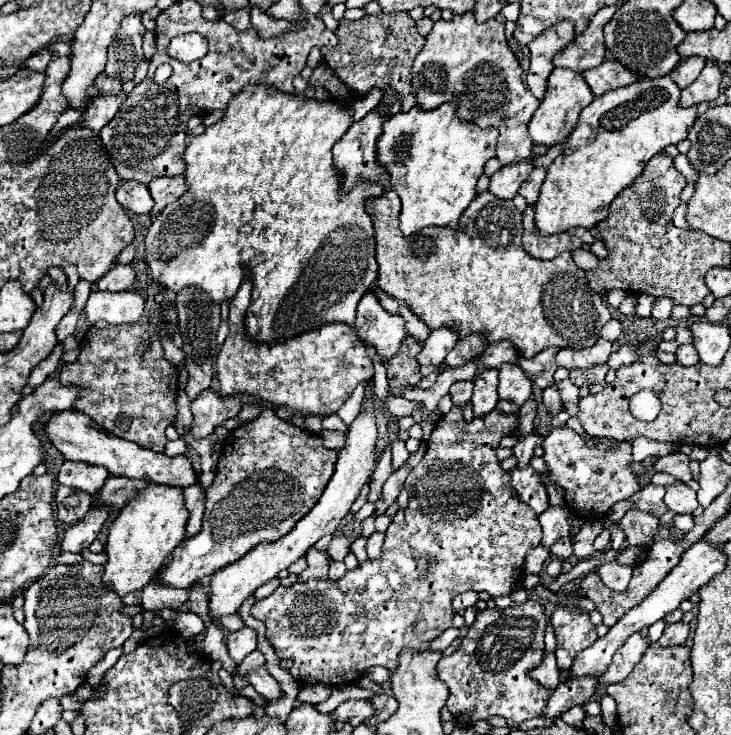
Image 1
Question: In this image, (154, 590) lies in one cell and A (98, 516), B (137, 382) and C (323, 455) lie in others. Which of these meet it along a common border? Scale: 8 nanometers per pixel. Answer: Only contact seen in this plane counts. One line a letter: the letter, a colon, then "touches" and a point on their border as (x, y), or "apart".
A: apart
B: apart
C: touches (170, 586)

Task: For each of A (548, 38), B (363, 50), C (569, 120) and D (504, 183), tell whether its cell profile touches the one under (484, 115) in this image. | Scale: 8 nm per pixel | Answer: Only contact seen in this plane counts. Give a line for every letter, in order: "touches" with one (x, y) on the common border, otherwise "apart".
A: touches (533, 94)
B: touches (410, 72)
C: touches (528, 124)
D: touches (517, 161)

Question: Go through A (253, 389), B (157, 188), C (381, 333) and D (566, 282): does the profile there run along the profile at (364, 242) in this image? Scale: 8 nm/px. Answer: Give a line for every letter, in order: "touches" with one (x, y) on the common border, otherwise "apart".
A: touches (284, 340)
B: touches (175, 199)
C: touches (357, 305)
D: touches (373, 232)

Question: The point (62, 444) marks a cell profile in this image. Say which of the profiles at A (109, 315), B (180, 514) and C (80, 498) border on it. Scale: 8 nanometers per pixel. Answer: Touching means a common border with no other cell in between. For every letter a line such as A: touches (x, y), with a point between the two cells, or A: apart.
A: apart
B: touches (165, 484)
C: apart

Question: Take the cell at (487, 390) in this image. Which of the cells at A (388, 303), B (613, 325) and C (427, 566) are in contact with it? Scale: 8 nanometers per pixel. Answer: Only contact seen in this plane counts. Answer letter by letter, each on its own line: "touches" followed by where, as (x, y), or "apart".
A: apart
B: apart
C: touches (485, 414)

